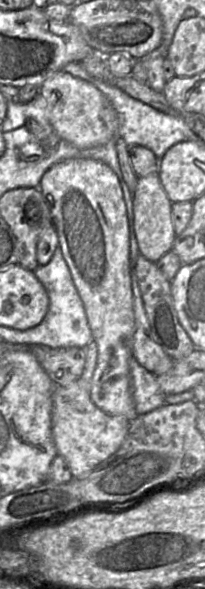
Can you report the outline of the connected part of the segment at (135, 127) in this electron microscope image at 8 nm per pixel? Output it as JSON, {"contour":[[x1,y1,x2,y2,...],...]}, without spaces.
{"contour":[[71,62,62,69,71,75,90,82,98,88,112,103,119,121,119,138,122,138,128,147,144,146,151,150,159,159,173,145,188,140,184,134,184,121,179,115,171,115,154,109,153,107,136,100,118,87,91,77,79,62]]}

